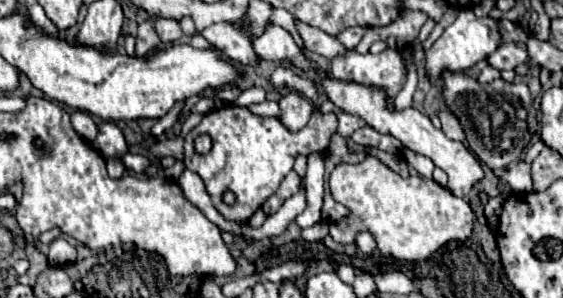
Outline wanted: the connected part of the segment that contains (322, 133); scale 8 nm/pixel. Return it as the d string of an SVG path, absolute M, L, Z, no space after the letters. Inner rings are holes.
M222 107L202 117L202 121L184 139L184 165L186 169L198 173L212 197L214 207L234 221L246 221L256 209L278 189L280 181L294 167L298 155L326 153L330 139L338 129L336 113L312 113L306 127L292 133L282 125L278 117L258 117L248 107ZM196 131L208 131L212 137L212 151L208 155L194 153ZM232 191L236 203L224 203L224 193Z

